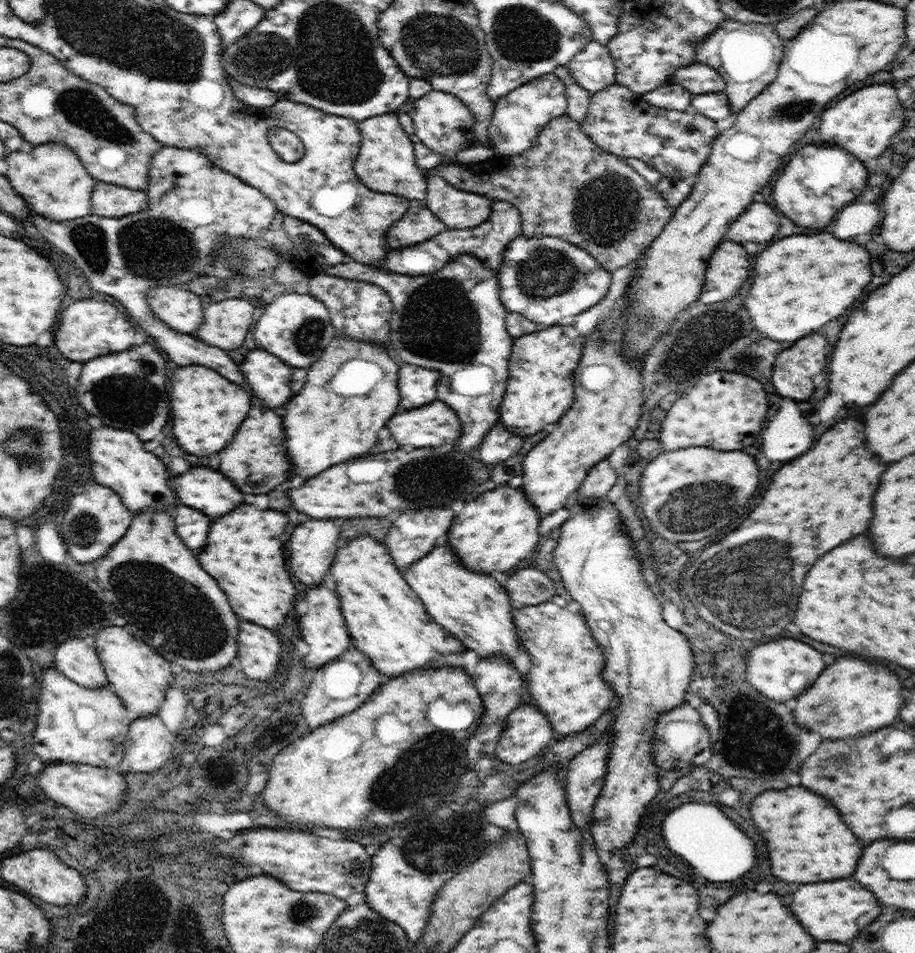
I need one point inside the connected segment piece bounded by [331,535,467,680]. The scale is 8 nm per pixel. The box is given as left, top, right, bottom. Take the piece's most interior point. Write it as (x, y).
(387, 620)

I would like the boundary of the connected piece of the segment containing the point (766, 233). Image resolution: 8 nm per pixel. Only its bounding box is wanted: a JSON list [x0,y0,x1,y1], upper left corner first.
[726,202,780,242]

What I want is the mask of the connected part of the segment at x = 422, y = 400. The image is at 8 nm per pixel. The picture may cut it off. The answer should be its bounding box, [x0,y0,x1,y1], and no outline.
[399,363,438,410]

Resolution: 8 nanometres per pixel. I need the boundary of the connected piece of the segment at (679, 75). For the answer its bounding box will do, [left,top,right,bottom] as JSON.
[673,63,725,95]

